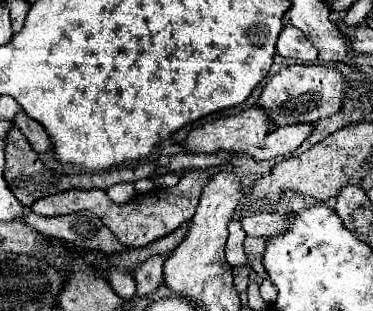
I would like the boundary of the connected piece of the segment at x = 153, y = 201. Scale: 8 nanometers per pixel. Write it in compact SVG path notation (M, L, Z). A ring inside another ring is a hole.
M189 170L185 172L179 182L171 188L157 188L147 194L135 194L129 202L117 204L109 200L105 190L69 190L55 196L47 196L43 200L37 200L31 210L39 216L61 216L61 214L73 214L79 210L89 210L101 218L101 222L117 236L119 242L123 242L129 248L141 248L157 238L163 238L171 234L175 228L179 228L187 218L195 214L195 208L201 198L201 190L211 180L207 170Z

